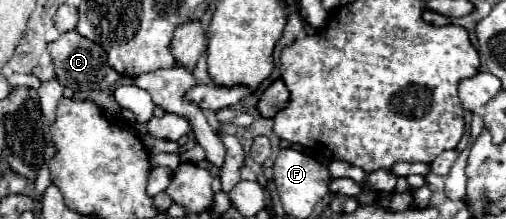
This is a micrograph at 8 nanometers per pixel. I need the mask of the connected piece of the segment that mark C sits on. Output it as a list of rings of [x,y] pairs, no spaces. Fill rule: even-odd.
[[[76,30],[64,32],[56,42],[52,42],[48,46],[48,52],[50,52],[52,60],[54,60],[56,78],[60,80],[60,84],[64,84],[68,88],[74,88],[74,90],[100,88],[100,90],[106,90],[120,78],[120,74],[108,64],[106,52],[100,48],[100,44],[80,36]]]

